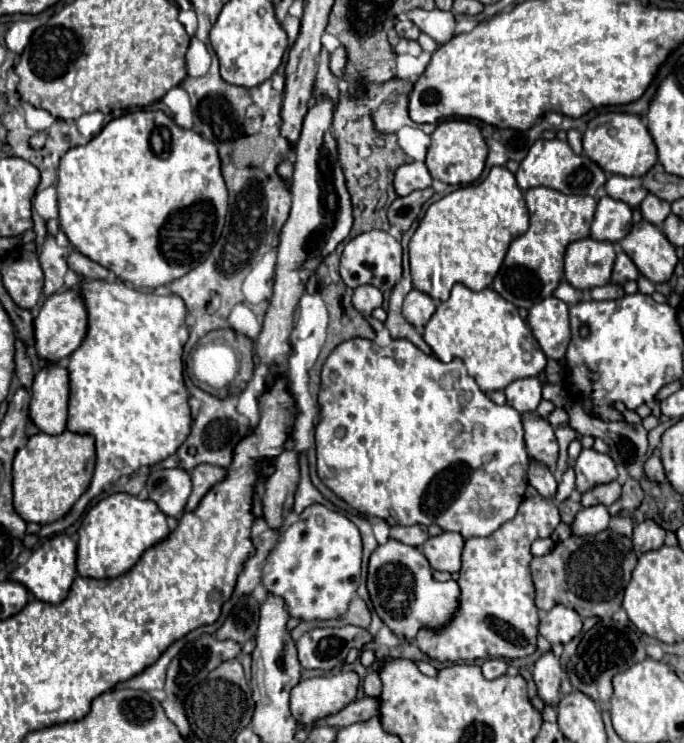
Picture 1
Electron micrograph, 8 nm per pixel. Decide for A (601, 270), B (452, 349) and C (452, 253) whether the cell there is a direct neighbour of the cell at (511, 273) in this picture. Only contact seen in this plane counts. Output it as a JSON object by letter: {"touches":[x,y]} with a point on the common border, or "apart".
{"A":{"touches":[565,250]},"B":{"touches":[504,297]},"C":{"touches":[514,237]}}

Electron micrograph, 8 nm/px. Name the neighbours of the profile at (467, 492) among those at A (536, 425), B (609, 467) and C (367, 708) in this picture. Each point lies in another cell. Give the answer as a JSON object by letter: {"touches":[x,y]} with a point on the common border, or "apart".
{"A":{"touches":[523,436]},"B":"apart","C":"apart"}

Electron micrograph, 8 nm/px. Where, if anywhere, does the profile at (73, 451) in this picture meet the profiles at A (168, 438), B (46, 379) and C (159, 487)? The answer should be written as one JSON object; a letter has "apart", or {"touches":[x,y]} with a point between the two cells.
{"A":{"touches":[91,478]},"B":{"touches":[52,434]},"C":"apart"}

